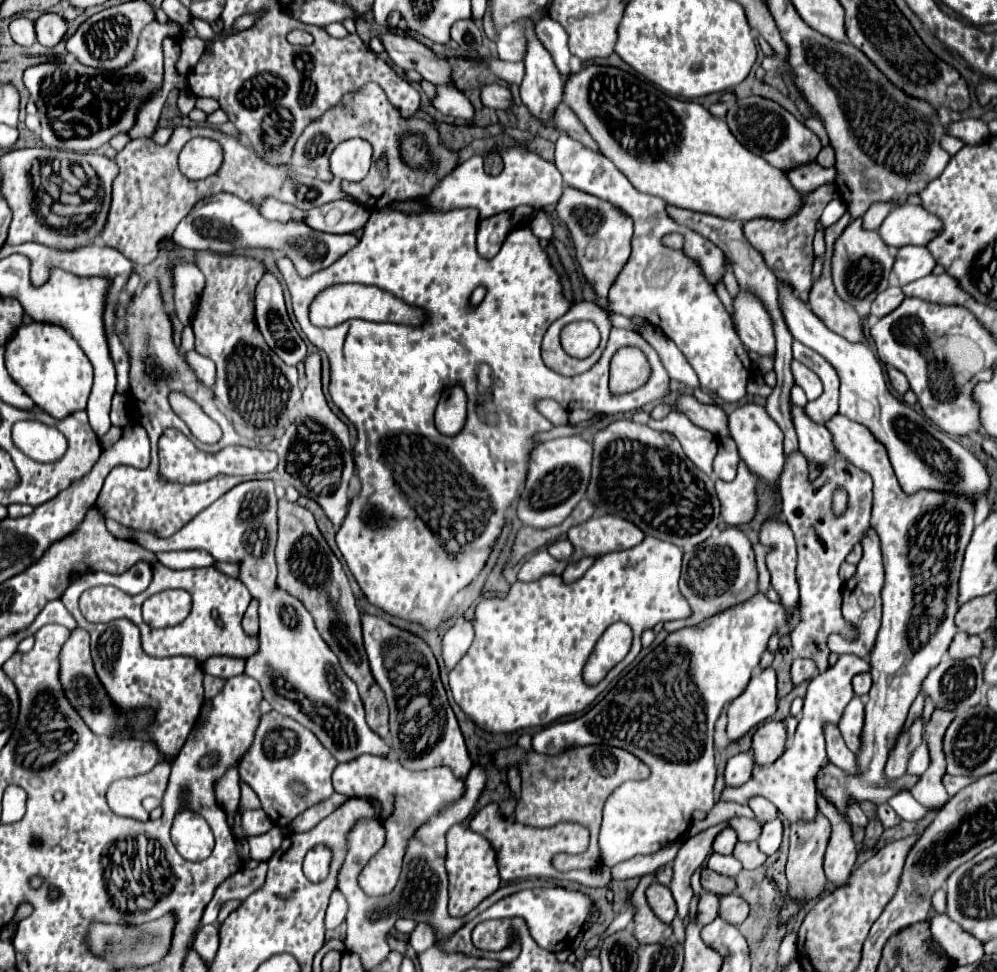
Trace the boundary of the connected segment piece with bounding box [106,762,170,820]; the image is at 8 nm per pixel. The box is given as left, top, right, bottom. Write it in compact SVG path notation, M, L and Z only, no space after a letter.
M158 762L146 774L112 782L106 792L110 810L118 816L148 820L148 812L142 808L142 800L149 796L162 800L169 776L170 762Z

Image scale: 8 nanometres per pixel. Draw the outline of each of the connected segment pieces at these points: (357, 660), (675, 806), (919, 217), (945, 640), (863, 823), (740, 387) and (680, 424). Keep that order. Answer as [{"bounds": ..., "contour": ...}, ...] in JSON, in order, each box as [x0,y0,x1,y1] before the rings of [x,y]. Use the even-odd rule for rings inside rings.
[{"bounds":[276,500,388,738],"contour":[[[280,500],[278,504],[278,546],[276,546],[276,564],[278,564],[278,578],[276,586],[284,592],[296,596],[306,610],[312,614],[314,624],[330,646],[330,650],[338,656],[342,670],[356,682],[364,708],[366,708],[366,722],[368,726],[380,736],[388,738],[388,704],[382,688],[376,684],[366,650],[362,644],[362,628],[360,628],[360,612],[356,608],[356,600],[352,588],[348,584],[346,572],[342,564],[326,544],[324,536],[320,534],[312,512],[292,504],[288,500]]]},{"bounds":[532,594,798,866],"contour":[[[754,594],[752,600],[744,602],[744,606],[734,606],[716,618],[708,618],[700,626],[682,628],[668,634],[668,638],[644,660],[640,660],[640,664],[634,666],[622,680],[618,680],[618,684],[590,712],[570,722],[550,724],[534,734],[532,750],[540,754],[560,754],[572,746],[608,744],[632,752],[636,758],[650,766],[652,774],[648,780],[638,782],[638,788],[634,790],[614,790],[614,794],[604,804],[600,850],[602,862],[606,866],[614,866],[638,854],[658,852],[662,846],[684,834],[684,830],[690,826],[694,810],[712,810],[716,780],[714,724],[722,714],[724,704],[738,698],[748,686],[752,670],[758,666],[772,632],[778,630],[780,636],[790,634],[796,622],[798,608],[790,618],[780,603],[770,602],[764,594]]]},{"bounds":[878,204,942,248],"contour":[[[900,204],[886,216],[878,234],[888,246],[894,248],[908,244],[926,246],[942,232],[942,228],[942,220],[928,210],[912,204]]]},{"bounds":[816,414,974,820],"contour":[[[842,414],[832,416],[826,422],[826,428],[832,434],[836,452],[840,452],[840,456],[844,456],[856,468],[868,472],[874,480],[874,506],[872,506],[870,524],[880,536],[882,556],[884,556],[884,588],[882,588],[884,614],[882,614],[882,626],[878,630],[874,648],[870,652],[872,688],[866,700],[866,716],[864,716],[864,728],[860,736],[862,746],[856,754],[858,774],[852,776],[844,772],[842,768],[834,766],[832,762],[826,762],[816,776],[816,788],[848,820],[846,808],[850,806],[850,802],[870,800],[876,806],[884,804],[884,794],[878,794],[878,792],[884,792],[884,762],[888,760],[888,750],[892,750],[892,742],[896,742],[896,734],[900,732],[900,726],[904,726],[910,704],[920,694],[924,678],[942,662],[954,634],[958,632],[954,624],[954,612],[958,610],[958,578],[962,570],[964,550],[974,530],[974,506],[970,500],[960,498],[956,494],[920,492],[908,498],[908,494],[904,494],[900,490],[900,484],[896,482],[894,470],[892,470],[892,464],[888,460],[884,446],[880,446],[876,438],[872,438],[872,432],[868,428],[860,426],[858,422],[852,422],[850,418]]]},{"bounds":[848,804,868,828],"contour":[[[852,804],[852,806],[848,808],[848,814],[850,814],[850,822],[852,822],[854,826],[858,826],[858,828],[866,828],[866,826],[868,826],[868,818],[864,816],[864,812],[860,810],[858,804]]]},{"bounds":[542,132,750,402],"contour":[[[560,132],[560,138],[556,142],[556,166],[562,172],[566,186],[602,198],[620,208],[624,214],[628,214],[634,222],[634,238],[630,260],[616,278],[616,282],[612,284],[608,304],[598,306],[592,302],[578,301],[548,328],[542,342],[542,360],[546,362],[546,366],[562,376],[574,376],[590,370],[600,360],[612,330],[612,322],[610,318],[604,318],[604,310],[622,316],[640,316],[642,320],[654,326],[658,318],[658,328],[662,328],[664,334],[670,340],[674,340],[676,346],[684,352],[684,356],[696,370],[700,386],[704,390],[714,392],[726,402],[738,402],[740,398],[744,398],[746,382],[750,376],[750,370],[744,364],[748,362],[746,348],[740,342],[738,334],[732,330],[732,320],[728,312],[724,310],[720,298],[716,296],[716,290],[708,286],[708,282],[704,282],[704,276],[700,274],[700,270],[696,270],[696,264],[688,262],[688,258],[684,258],[680,250],[664,248],[660,242],[664,234],[678,230],[678,224],[672,222],[664,210],[666,202],[662,198],[638,192],[608,158],[588,150],[582,142],[570,138],[566,132]],[[576,320],[592,320],[602,332],[600,346],[586,360],[568,356],[560,346],[562,326]]]},{"bounds":[648,412,718,474],"contour":[[[670,412],[664,420],[648,420],[648,426],[676,436],[680,440],[686,456],[700,470],[712,474],[712,460],[718,452],[718,438],[714,434],[692,424],[686,418],[686,414],[682,414],[682,412]]]}]

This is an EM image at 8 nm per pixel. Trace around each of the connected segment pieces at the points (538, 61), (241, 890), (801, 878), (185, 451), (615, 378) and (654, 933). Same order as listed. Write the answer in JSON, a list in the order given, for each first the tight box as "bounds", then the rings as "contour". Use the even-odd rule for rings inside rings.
[{"bounds":[518,18,564,126],"contour":[[[524,18],[522,22],[518,22],[520,26],[526,26],[526,36],[528,36],[528,52],[524,58],[524,66],[526,66],[526,76],[520,84],[520,98],[524,102],[524,106],[530,110],[532,116],[540,118],[542,124],[552,126],[552,116],[558,108],[558,104],[562,102],[562,94],[564,94],[564,82],[560,78],[560,74],[556,74],[556,66],[552,62],[552,56],[548,54],[548,50],[544,50],[542,42],[536,38],[536,32],[530,24],[530,18]]]},{"bounds":[196,861,267,930],"contour":[[[261,861],[256,868],[249,869],[243,867],[242,870],[238,870],[230,880],[224,880],[224,882],[216,888],[216,894],[214,894],[214,898],[210,900],[210,904],[206,906],[206,910],[204,910],[204,914],[202,914],[202,920],[200,920],[200,924],[198,924],[196,930],[200,930],[200,928],[206,926],[206,924],[214,924],[216,918],[218,918],[218,910],[220,910],[220,906],[222,906],[224,902],[234,900],[234,898],[244,900],[246,896],[250,896],[252,892],[256,892],[265,881],[267,869],[267,862]]]},{"bounds":[786,812,830,902],"contour":[[[818,812],[812,822],[796,822],[790,824],[790,856],[786,864],[786,876],[788,876],[788,890],[794,900],[809,902],[819,899],[820,892],[824,890],[826,876],[823,870],[824,852],[830,840],[830,820]]]},{"bounds":[158,430,278,482],"contour":[[[166,430],[164,436],[158,441],[159,472],[164,480],[172,482],[206,482],[218,474],[230,474],[230,476],[246,476],[246,474],[264,474],[276,468],[278,456],[272,450],[260,450],[260,448],[246,448],[246,446],[226,446],[216,454],[208,454],[198,450],[194,443],[178,430]]]},{"bounds":[610,346,650,394],"contour":[[[624,346],[620,348],[610,364],[610,392],[612,394],[628,394],[638,390],[638,386],[646,384],[650,378],[648,358],[640,348]]]},{"bounds":[628,876,672,944],"contour":[[[642,876],[638,888],[632,892],[628,906],[634,908],[634,936],[640,944],[656,944],[672,936],[672,928],[656,918],[650,910],[648,902],[644,900],[644,890],[654,882],[654,876]]]}]

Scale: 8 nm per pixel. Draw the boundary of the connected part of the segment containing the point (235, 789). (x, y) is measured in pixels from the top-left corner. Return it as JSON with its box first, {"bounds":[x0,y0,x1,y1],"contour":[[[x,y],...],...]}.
{"bounds":[218,768,240,808],"contour":[[[230,768],[226,772],[226,776],[220,780],[218,784],[218,802],[220,806],[226,808],[238,808],[238,800],[240,800],[240,780],[238,780],[238,770]]]}

